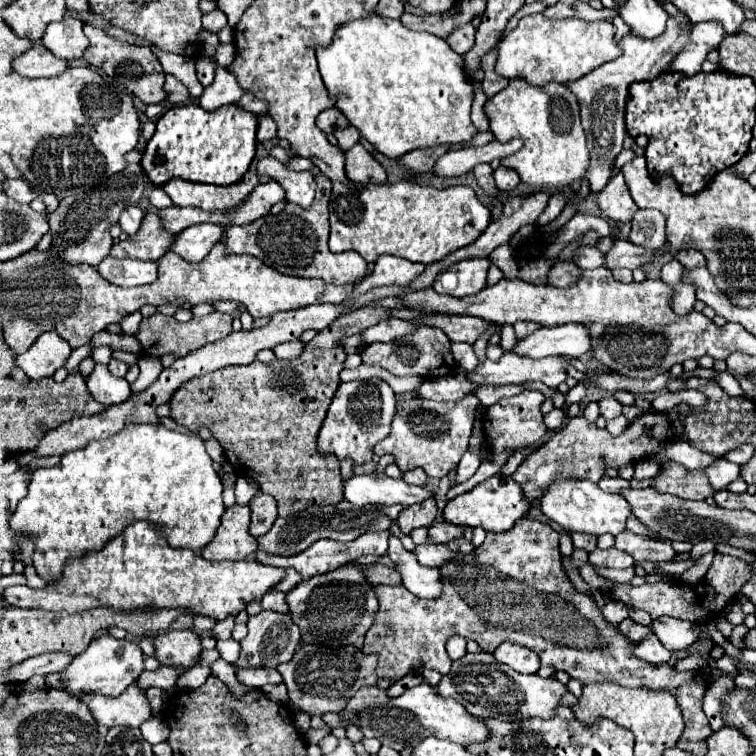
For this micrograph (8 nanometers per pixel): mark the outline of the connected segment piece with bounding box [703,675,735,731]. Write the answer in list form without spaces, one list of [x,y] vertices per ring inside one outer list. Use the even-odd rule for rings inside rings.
[[[719,677],[715,679],[709,687],[707,687],[707,693],[705,693],[705,699],[703,699],[703,711],[709,719],[709,725],[713,731],[719,731],[725,723],[723,723],[723,717],[721,717],[721,707],[729,695],[729,691],[735,687],[733,679],[731,677]]]

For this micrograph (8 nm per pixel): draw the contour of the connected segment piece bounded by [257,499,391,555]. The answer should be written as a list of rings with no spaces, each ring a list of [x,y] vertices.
[[[343,499],[337,505],[325,505],[325,507],[313,505],[299,513],[293,513],[289,517],[277,517],[271,531],[267,535],[259,537],[257,541],[263,549],[271,551],[273,555],[295,555],[297,551],[305,551],[307,545],[311,545],[313,541],[323,539],[323,537],[335,539],[335,541],[353,541],[367,531],[389,529],[389,527],[391,527],[391,519],[385,513],[381,513],[375,505],[355,507],[353,503]]]

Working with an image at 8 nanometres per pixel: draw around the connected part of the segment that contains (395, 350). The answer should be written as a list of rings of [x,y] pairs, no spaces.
[[[419,325],[413,333],[403,335],[389,343],[371,343],[361,349],[361,359],[367,365],[379,365],[389,373],[403,377],[403,375],[419,375],[419,377],[441,377],[455,371],[455,361],[451,355],[451,341],[447,335],[431,325]]]

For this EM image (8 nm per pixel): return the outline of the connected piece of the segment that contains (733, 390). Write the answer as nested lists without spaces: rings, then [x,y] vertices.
[[[715,371],[715,381],[723,387],[723,391],[725,393],[729,393],[729,395],[733,395],[733,397],[741,397],[743,395],[743,389],[739,387],[739,383],[731,377],[731,375],[727,375],[727,371]]]

